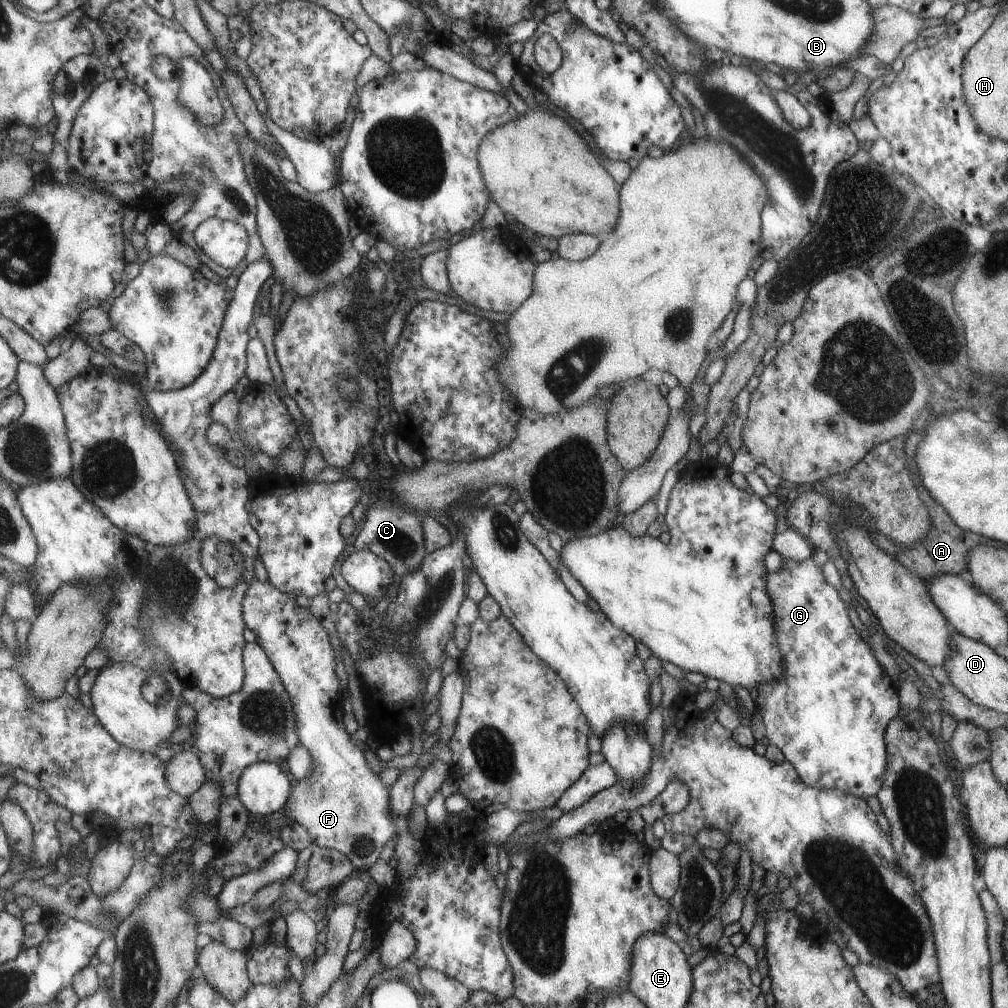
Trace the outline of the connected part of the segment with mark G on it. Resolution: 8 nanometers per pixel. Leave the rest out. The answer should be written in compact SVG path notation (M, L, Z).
M811 558L802 561L794 561L791 559L783 559L779 570L773 573L767 573L766 588L769 598L772 602L772 613L775 620L775 638L779 645L779 650L783 653L783 666L785 666L784 675L780 676L771 683L765 683L756 688L753 692L753 699L758 709L761 711L761 722L765 726L765 737L768 744L773 744L779 748L784 755L784 760L789 761L795 772L806 785L820 789L839 789L840 791L852 794L858 799L866 799L873 796L880 790L883 784L884 768L887 764L887 748L884 743L884 732L891 722L899 714L899 702L897 702L896 685L884 672L884 668L878 663L870 648L865 644L859 634L853 630L849 618L847 618L846 605L839 600L837 592L833 586L829 586L823 576L821 576L821 568L815 566L811 562Z

